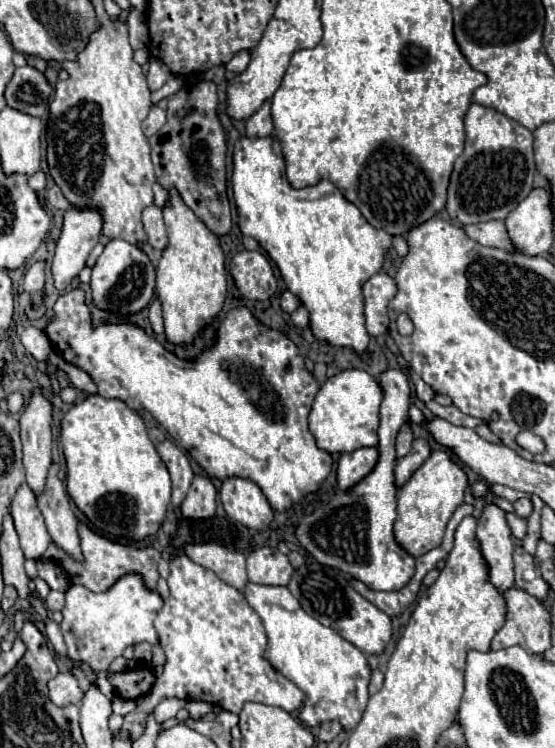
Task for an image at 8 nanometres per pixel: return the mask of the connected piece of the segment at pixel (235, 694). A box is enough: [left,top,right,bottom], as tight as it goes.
[149,556,305,714]

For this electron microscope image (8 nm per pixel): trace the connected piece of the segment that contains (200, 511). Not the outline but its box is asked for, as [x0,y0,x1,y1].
[181,476,217,520]

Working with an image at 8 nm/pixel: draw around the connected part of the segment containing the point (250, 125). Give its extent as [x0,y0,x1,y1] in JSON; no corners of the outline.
[247,100,273,138]

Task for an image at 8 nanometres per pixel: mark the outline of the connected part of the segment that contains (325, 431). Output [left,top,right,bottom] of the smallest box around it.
[309,368,383,454]

